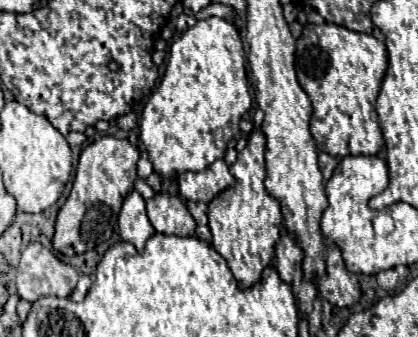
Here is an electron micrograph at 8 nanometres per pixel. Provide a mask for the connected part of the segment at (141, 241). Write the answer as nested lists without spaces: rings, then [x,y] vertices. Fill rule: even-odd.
[[[136,190],[128,194],[128,198],[122,204],[122,210],[118,216],[118,228],[120,228],[122,240],[132,242],[138,252],[144,250],[146,240],[156,232],[146,216],[146,202]]]

